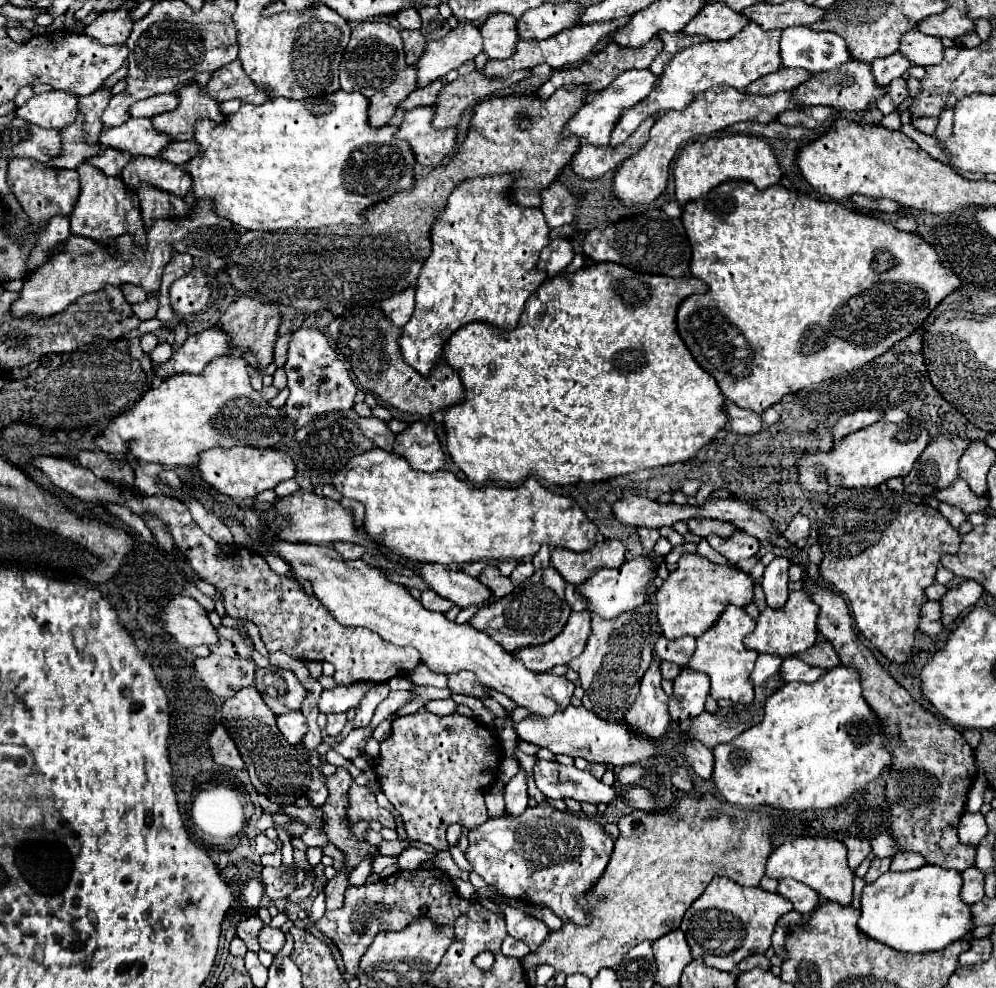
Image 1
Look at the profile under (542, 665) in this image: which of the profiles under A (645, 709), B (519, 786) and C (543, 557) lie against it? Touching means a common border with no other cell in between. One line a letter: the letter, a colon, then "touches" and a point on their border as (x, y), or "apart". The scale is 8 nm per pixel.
A: apart
B: apart
C: apart

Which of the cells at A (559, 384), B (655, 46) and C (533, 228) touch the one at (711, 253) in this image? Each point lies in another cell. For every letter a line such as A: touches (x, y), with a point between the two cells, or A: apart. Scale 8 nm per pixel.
A: touches (684, 341)
B: apart
C: apart

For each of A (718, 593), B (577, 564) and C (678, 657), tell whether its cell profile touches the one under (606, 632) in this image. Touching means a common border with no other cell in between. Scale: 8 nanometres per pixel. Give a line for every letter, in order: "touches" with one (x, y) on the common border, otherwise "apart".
A: touches (655, 612)
B: apart
C: touches (652, 649)

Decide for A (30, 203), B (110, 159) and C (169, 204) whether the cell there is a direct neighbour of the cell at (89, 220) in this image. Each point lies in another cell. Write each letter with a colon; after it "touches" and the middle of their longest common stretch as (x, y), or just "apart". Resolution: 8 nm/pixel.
A: touches (79, 191)
B: touches (101, 169)
C: touches (139, 209)

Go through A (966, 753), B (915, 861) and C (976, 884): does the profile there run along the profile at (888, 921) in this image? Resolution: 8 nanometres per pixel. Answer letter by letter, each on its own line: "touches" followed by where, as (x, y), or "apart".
A: touches (944, 867)
B: touches (908, 869)
C: touches (960, 889)

